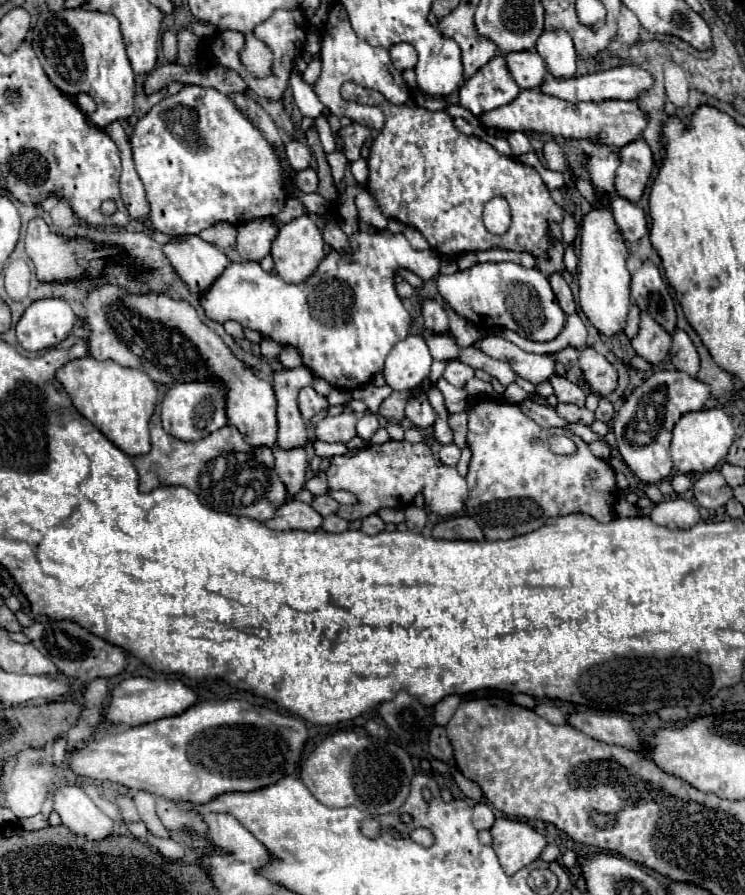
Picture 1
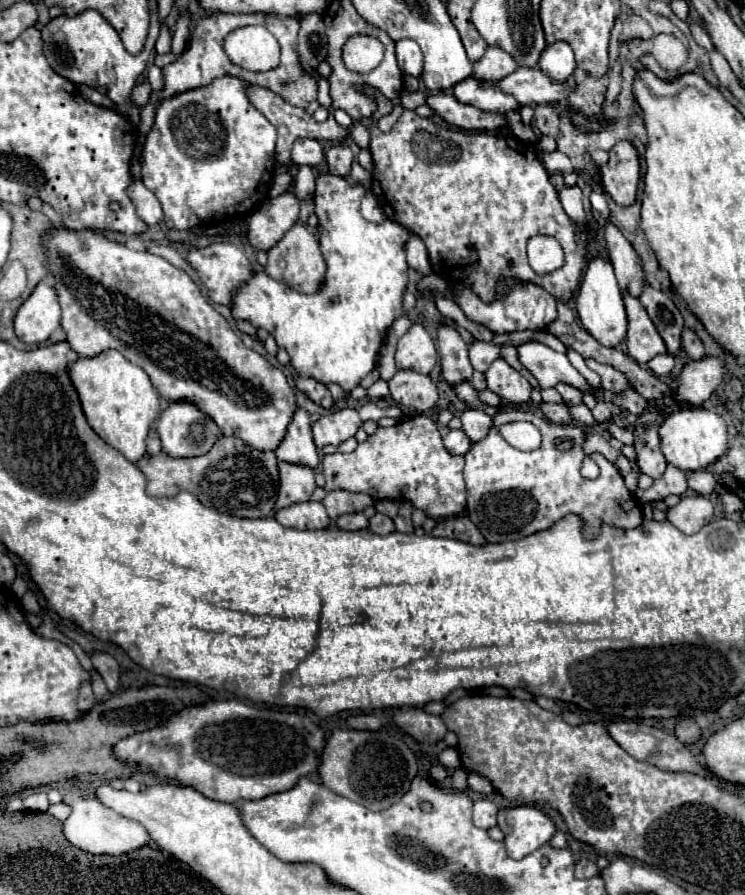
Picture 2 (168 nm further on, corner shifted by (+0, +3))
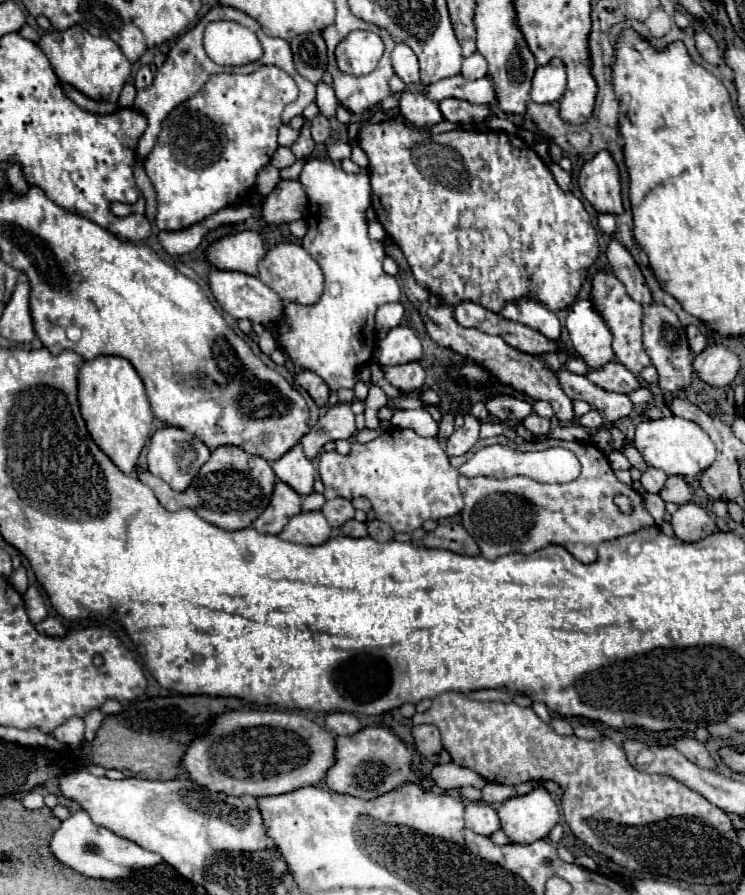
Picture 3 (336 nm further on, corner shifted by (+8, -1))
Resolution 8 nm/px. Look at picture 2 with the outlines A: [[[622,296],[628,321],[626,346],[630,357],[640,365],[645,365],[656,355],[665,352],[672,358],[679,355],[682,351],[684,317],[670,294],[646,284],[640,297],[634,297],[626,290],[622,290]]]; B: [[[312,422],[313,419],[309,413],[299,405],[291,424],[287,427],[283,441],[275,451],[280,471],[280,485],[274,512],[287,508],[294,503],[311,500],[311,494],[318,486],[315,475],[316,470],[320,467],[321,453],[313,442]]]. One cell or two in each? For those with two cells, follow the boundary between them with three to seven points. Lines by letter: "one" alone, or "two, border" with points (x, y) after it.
A: two, border (639, 298), (640, 304), (663, 341), (666, 352)
B: two, border (278, 462), (302, 463), (315, 470)

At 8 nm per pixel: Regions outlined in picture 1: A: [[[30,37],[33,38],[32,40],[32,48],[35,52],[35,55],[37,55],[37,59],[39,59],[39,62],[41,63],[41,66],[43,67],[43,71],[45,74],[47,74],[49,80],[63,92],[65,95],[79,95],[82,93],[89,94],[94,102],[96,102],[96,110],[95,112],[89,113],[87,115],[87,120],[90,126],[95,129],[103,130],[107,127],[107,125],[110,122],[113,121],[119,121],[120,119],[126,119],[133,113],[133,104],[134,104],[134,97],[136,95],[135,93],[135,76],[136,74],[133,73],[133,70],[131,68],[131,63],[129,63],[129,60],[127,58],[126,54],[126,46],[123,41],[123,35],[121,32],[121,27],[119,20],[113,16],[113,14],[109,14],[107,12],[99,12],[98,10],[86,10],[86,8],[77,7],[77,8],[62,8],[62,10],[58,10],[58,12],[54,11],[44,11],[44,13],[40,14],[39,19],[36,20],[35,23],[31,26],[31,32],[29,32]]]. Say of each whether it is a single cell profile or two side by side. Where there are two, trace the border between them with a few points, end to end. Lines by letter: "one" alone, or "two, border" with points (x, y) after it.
A: one

